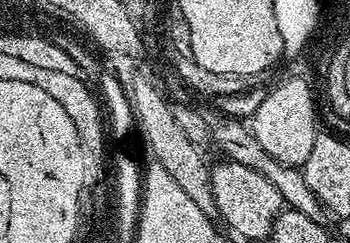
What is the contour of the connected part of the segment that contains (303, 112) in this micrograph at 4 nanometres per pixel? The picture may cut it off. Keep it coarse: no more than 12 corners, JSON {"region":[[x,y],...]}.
{"region":[[304,79],[280,83],[250,122],[287,167],[314,146],[316,103]]}

